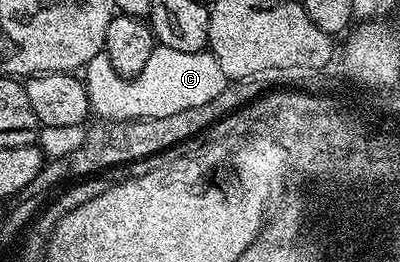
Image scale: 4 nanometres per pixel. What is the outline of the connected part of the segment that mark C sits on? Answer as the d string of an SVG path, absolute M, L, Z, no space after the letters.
M156 46L149 53L149 61L145 61L145 69L133 76L119 75L113 68L109 57L100 53L87 62L85 82L92 112L103 121L126 121L129 119L148 119L149 117L169 117L169 113L177 113L181 109L193 109L193 105L205 105L205 101L213 101L221 89L225 89L229 80L221 73L221 65L217 65L217 57L210 50L197 53L180 53L178 49Z

